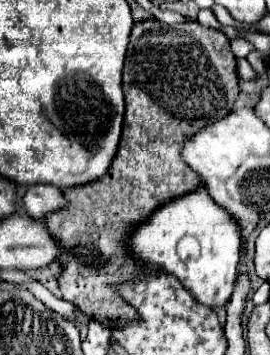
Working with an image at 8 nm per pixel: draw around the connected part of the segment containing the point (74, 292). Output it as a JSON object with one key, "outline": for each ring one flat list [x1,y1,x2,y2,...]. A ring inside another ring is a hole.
{"outline":[[156,18,142,20,134,24,130,34,130,46,124,62,124,100,126,100,126,116,122,128,122,140,116,158,108,174,100,182,92,182,92,186,80,186,80,190,66,190,68,208,60,212,52,212,46,218,46,226,56,238,60,246,60,274,58,286,64,300,70,300,78,306,78,310,92,320,100,322,104,328,120,330,130,322,136,322,138,310,132,310,128,302,120,296,122,282,132,282,140,274,150,274,144,262,136,260,130,254,128,238,134,228,140,226,150,214,154,214,166,202,184,196,200,186,206,188,200,174,196,174,182,160,182,144,202,128,202,118,206,122,214,122,216,118,226,118,232,112,232,106,238,98,238,76,236,76,236,58,230,50,230,40,220,32,202,26,198,20,186,20,182,24,164,24]]}

